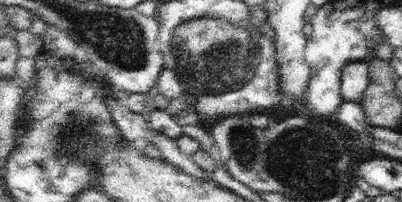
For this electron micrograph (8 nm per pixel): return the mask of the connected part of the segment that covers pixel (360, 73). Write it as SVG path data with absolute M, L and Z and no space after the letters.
M368 59L351 61L343 77L343 94L345 99L362 102L371 87L371 65Z

